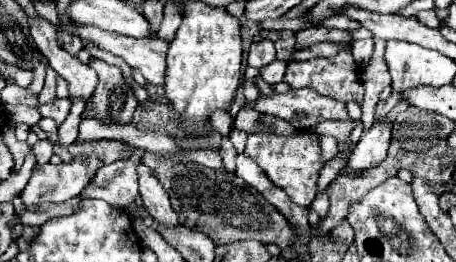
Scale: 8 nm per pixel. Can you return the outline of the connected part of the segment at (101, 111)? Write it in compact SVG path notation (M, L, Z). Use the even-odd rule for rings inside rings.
M93 60L89 66L97 70L99 84L93 92L93 98L89 100L91 106L85 106L83 118L93 118L103 124L131 122L133 112L137 108L137 100L133 90L123 80L121 70L101 60Z

